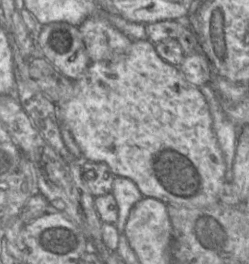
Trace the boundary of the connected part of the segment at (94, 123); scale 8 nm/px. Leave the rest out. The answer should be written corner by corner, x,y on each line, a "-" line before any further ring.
149,39
134,40
126,53
110,61
90,62
85,72
73,83
71,96
56,104
60,124
71,133
80,148
83,161
105,163
115,177
128,178
135,183
143,197
151,197
166,205
187,208
206,208
219,204
219,192
225,183
226,164
213,129
213,120
208,103
200,89
189,83
178,66
163,60

